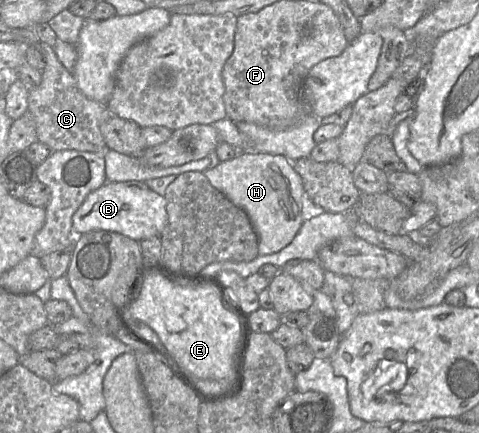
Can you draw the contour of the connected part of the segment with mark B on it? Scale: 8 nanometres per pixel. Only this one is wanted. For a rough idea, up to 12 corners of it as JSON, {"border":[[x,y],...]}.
{"border":[[141,181],[106,182],[72,217],[138,242],[168,226],[166,200]]}

